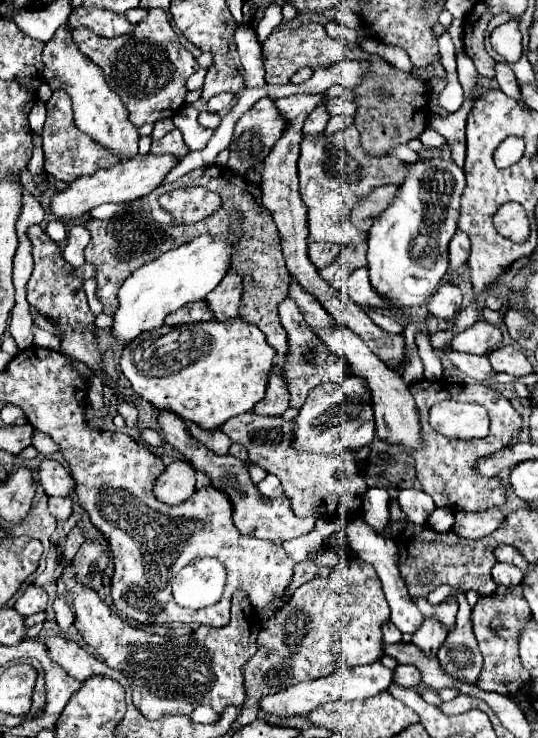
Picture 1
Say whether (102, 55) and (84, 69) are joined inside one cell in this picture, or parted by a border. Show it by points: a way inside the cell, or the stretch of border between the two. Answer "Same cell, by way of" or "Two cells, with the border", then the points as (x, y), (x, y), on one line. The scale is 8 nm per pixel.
Two cells, with the border (71, 32), (73, 42), (78, 46), (78, 49), (85, 56), (88, 56), (92, 63), (98, 65), (102, 70), (108, 87), (111, 87), (118, 94)

